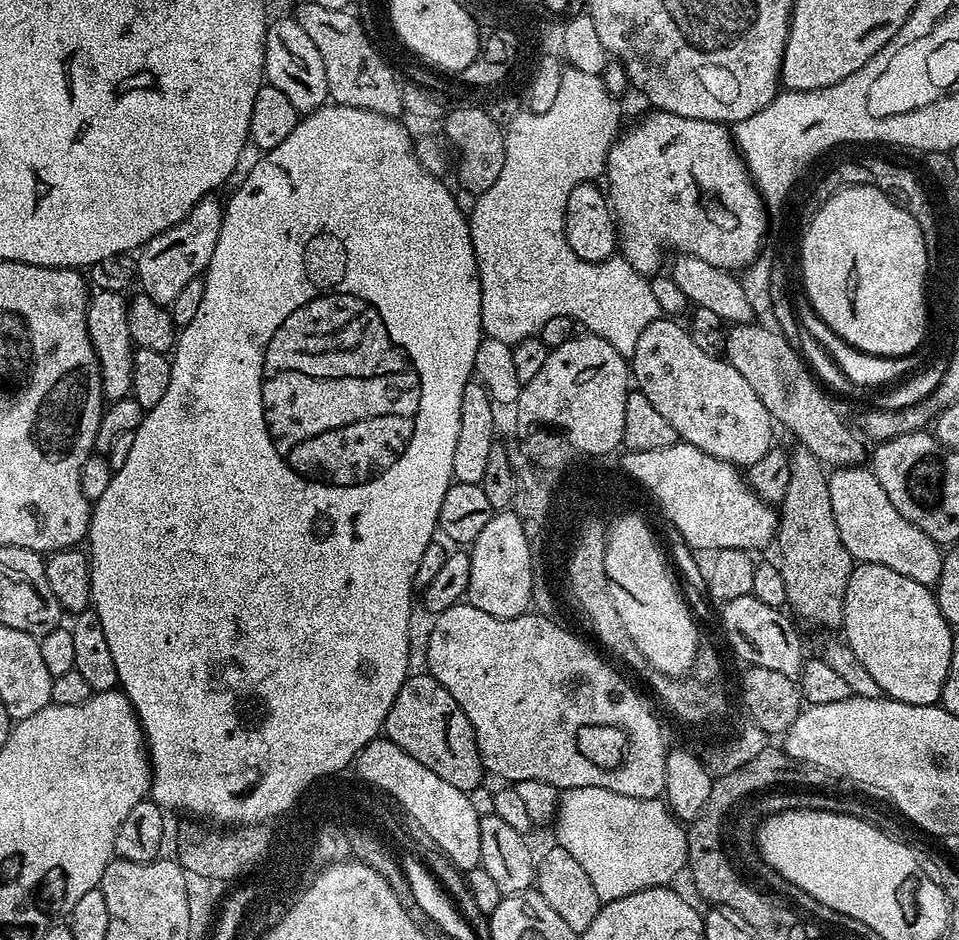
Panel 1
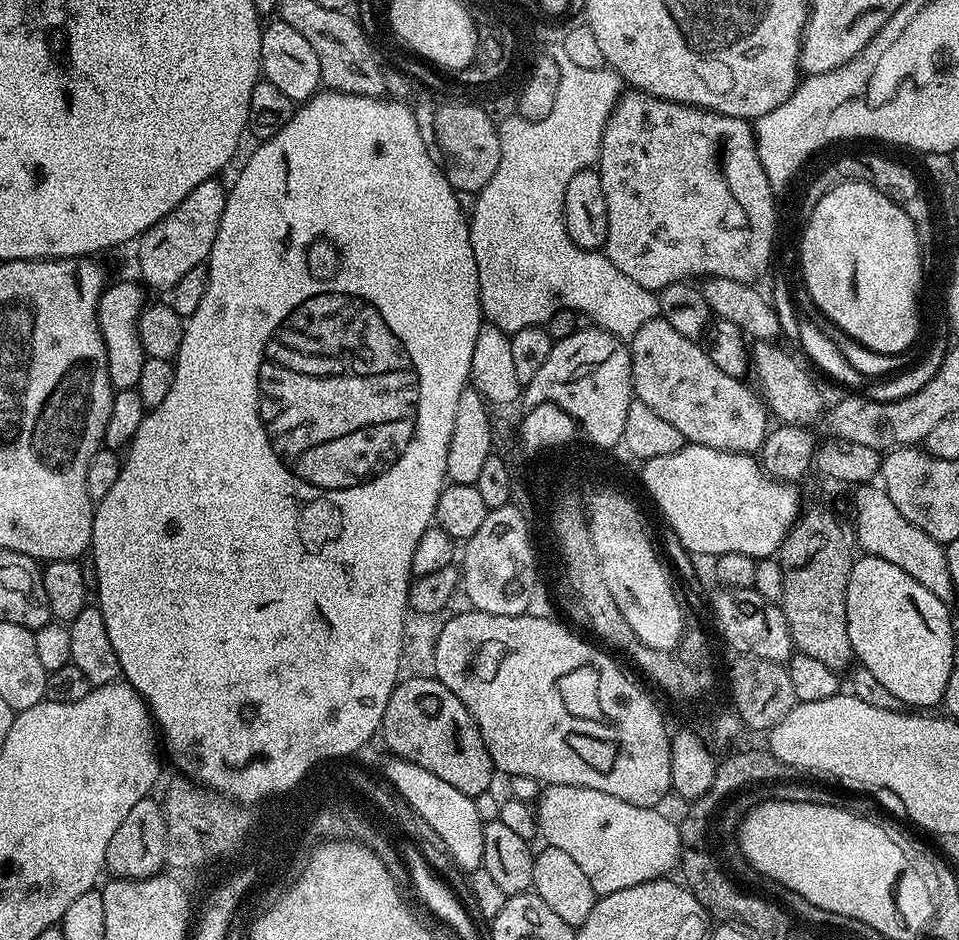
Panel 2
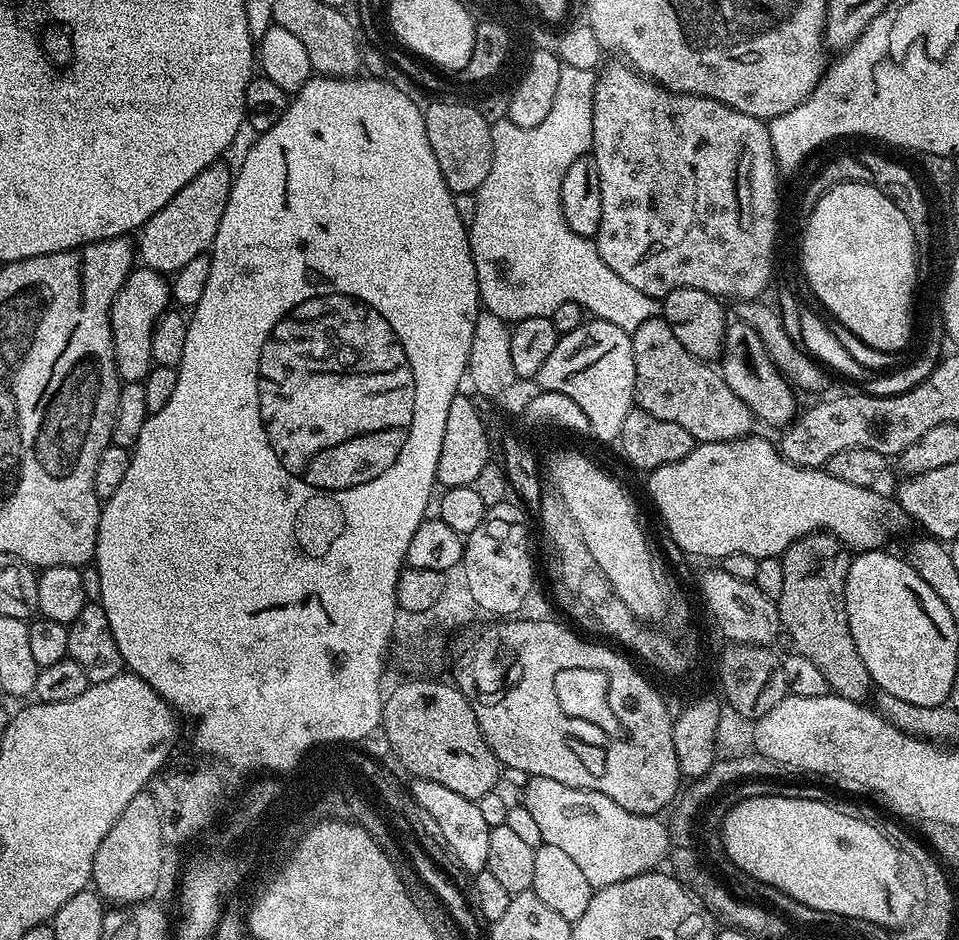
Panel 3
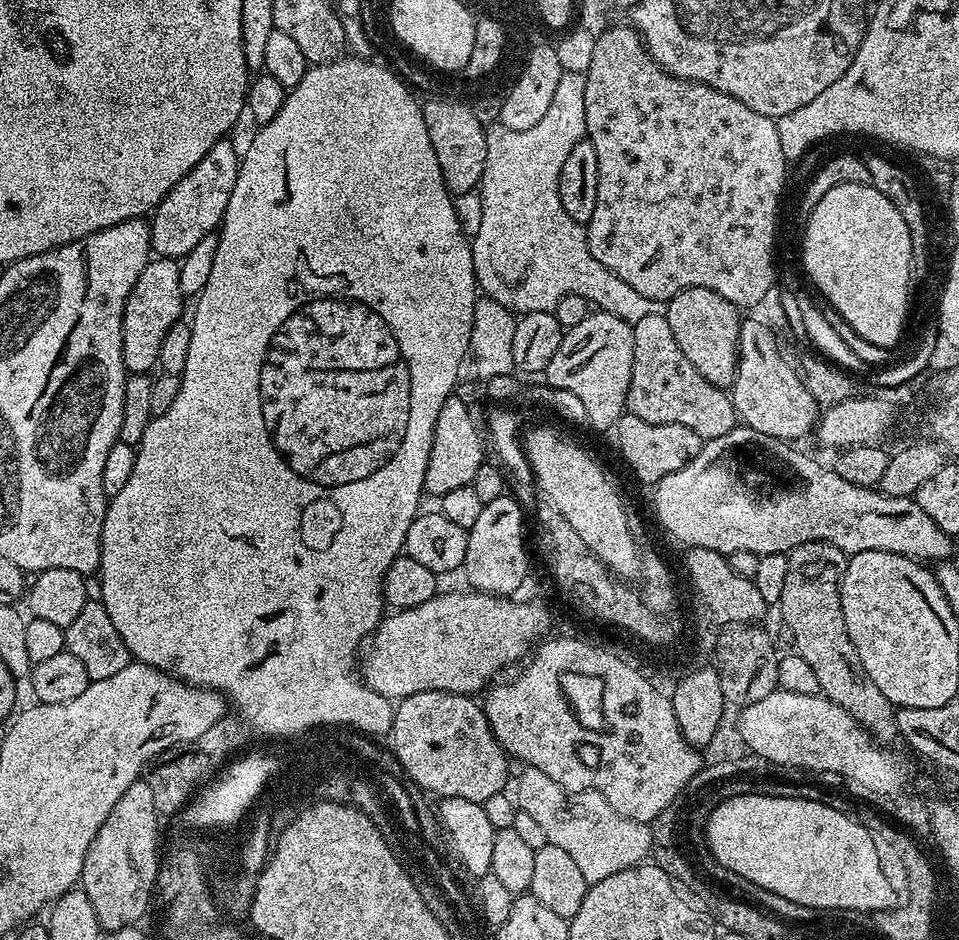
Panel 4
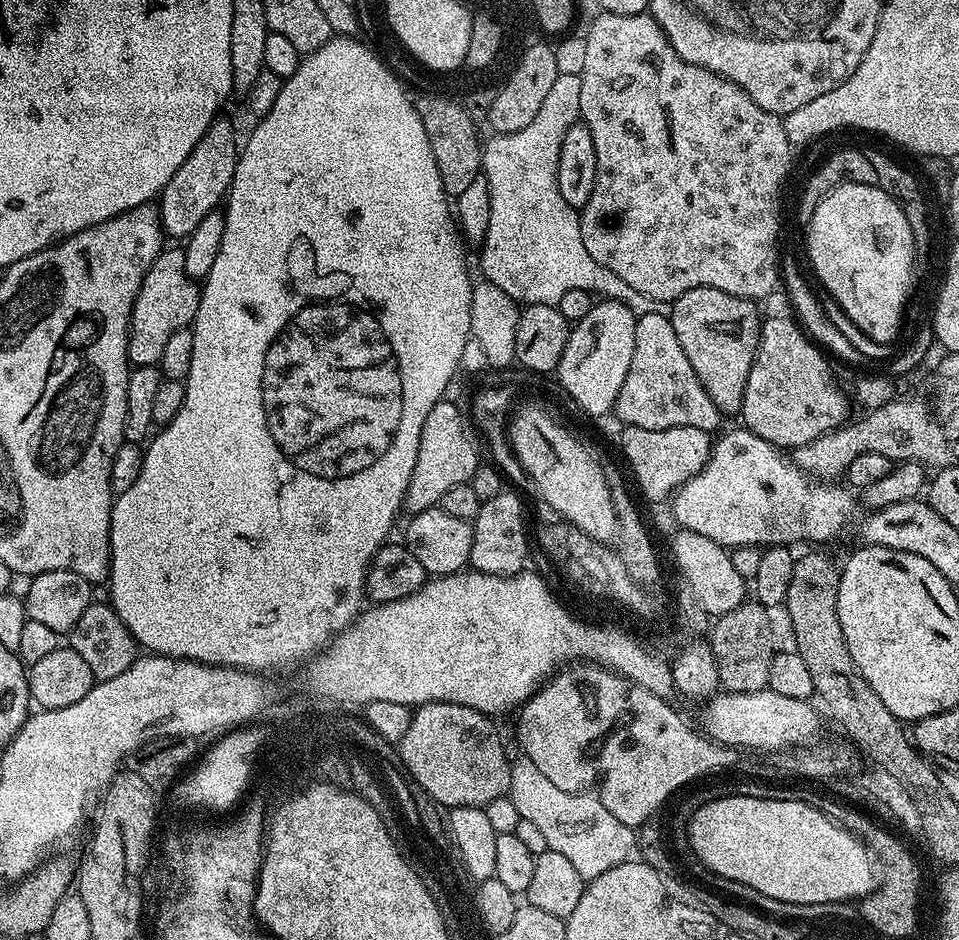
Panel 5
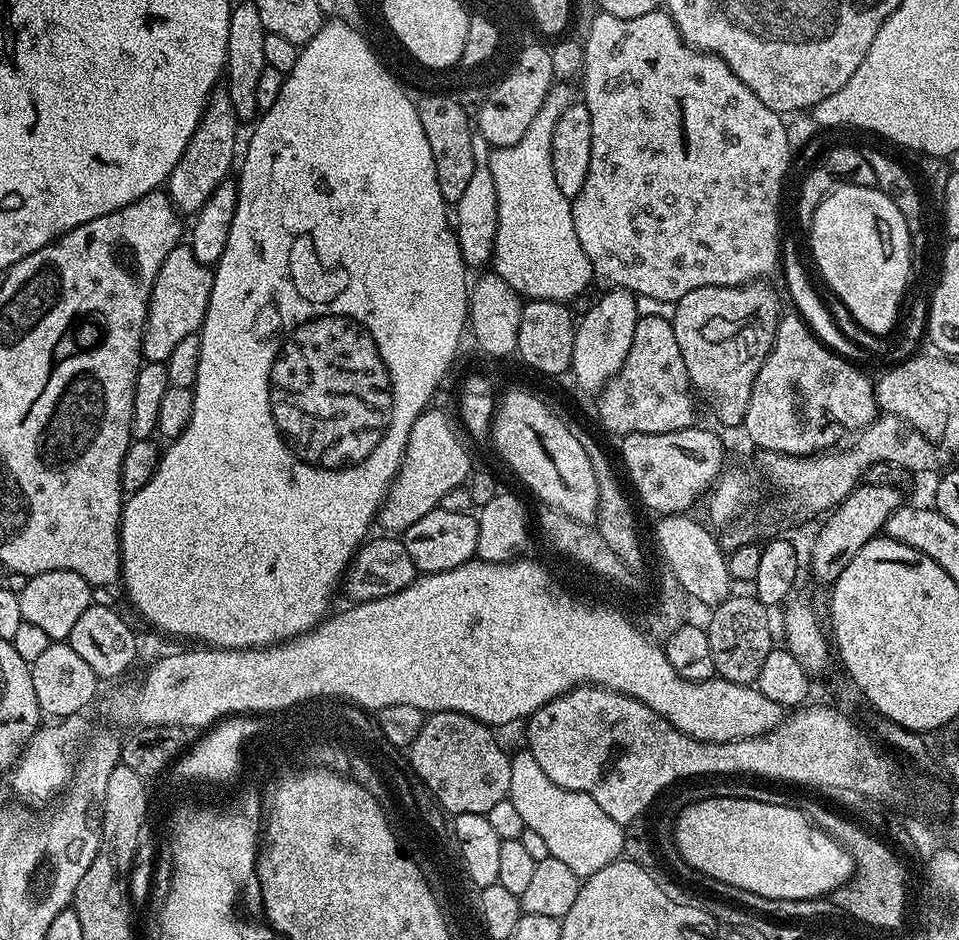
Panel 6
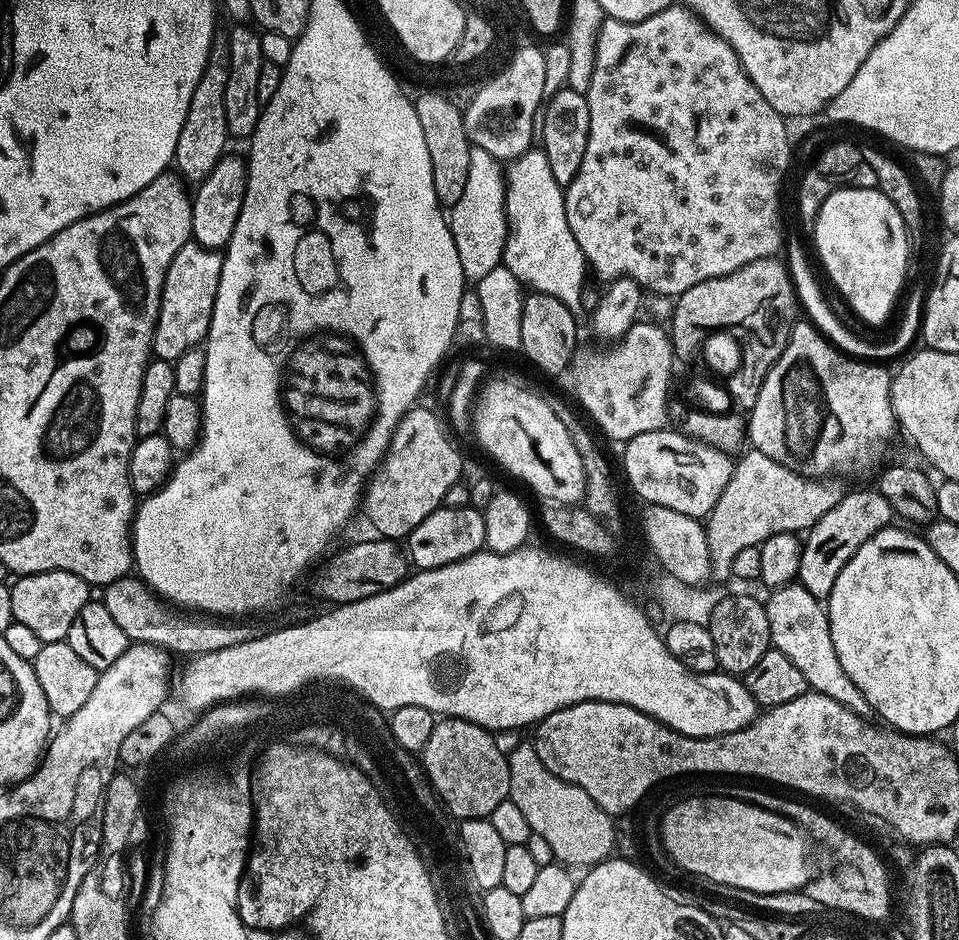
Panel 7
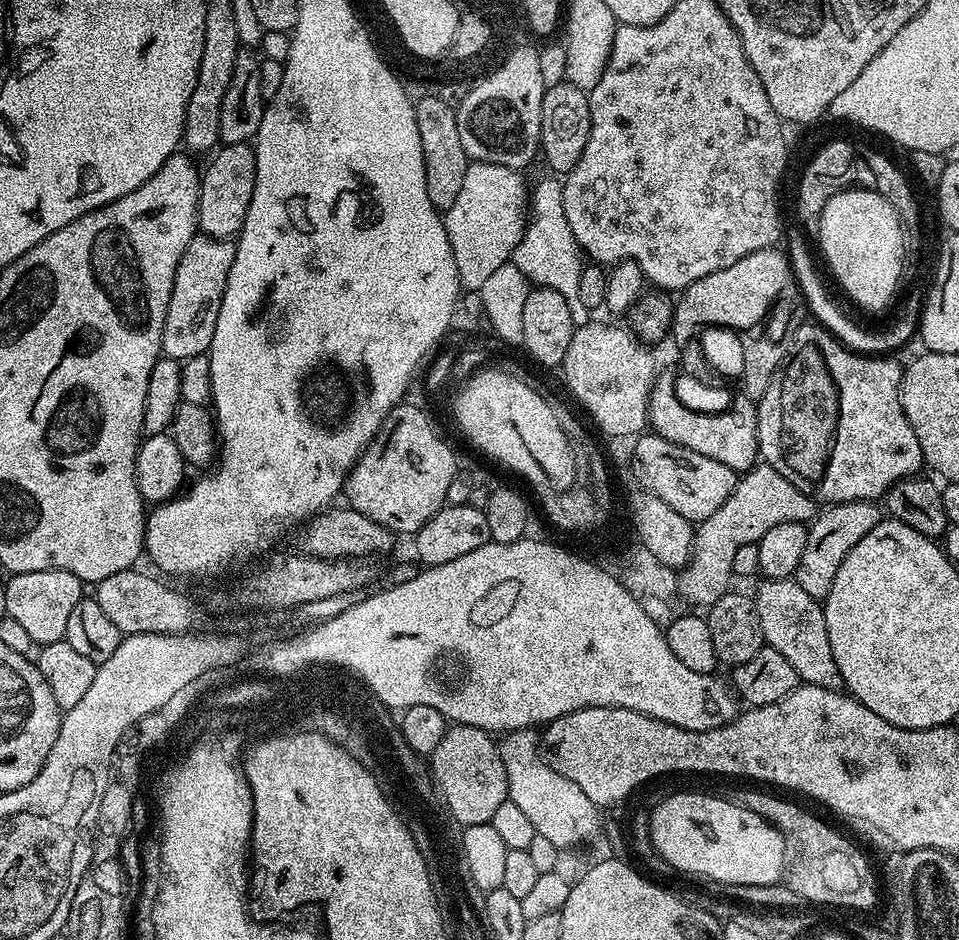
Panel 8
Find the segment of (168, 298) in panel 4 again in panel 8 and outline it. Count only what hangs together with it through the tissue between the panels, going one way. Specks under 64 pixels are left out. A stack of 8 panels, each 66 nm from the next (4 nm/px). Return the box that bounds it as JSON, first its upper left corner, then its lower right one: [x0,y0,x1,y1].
[161,234,236,362]

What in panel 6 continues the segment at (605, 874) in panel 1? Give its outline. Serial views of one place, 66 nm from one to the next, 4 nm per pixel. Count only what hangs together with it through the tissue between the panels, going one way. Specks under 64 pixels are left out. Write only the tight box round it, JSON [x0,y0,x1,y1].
[508,750,624,878]

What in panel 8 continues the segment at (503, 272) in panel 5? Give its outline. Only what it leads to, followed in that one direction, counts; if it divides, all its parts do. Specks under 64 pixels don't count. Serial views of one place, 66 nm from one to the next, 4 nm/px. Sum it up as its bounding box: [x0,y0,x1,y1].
[510,175,590,326]

